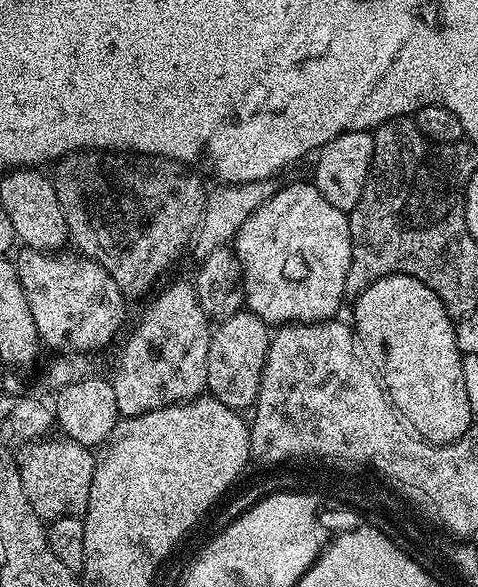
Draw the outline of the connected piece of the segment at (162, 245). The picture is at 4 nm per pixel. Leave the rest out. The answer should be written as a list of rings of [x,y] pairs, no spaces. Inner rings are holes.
[[[100,151],[70,153],[55,162],[53,169],[56,170],[51,170],[50,176],[62,215],[66,215],[71,244],[83,256],[103,267],[110,279],[118,283],[125,298],[132,299],[150,292],[152,284],[183,255],[187,245],[189,248],[204,214],[206,185],[187,165],[171,161],[168,157],[125,159],[116,155],[112,165],[103,165],[104,157],[105,154]]]

